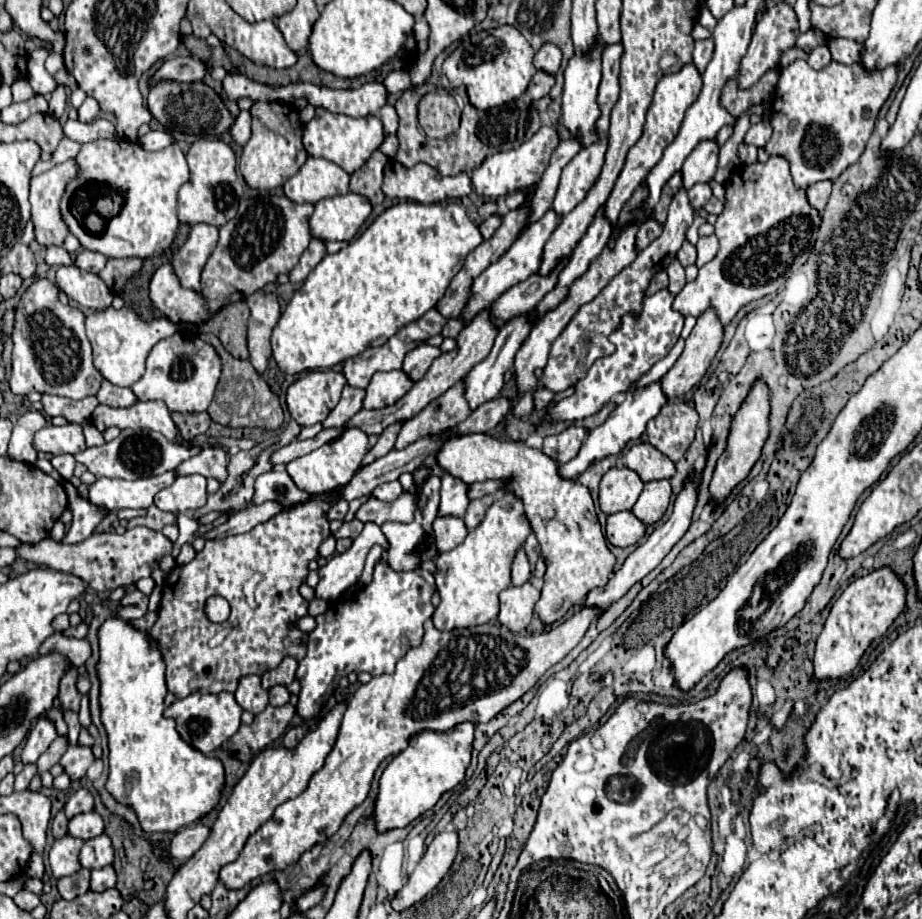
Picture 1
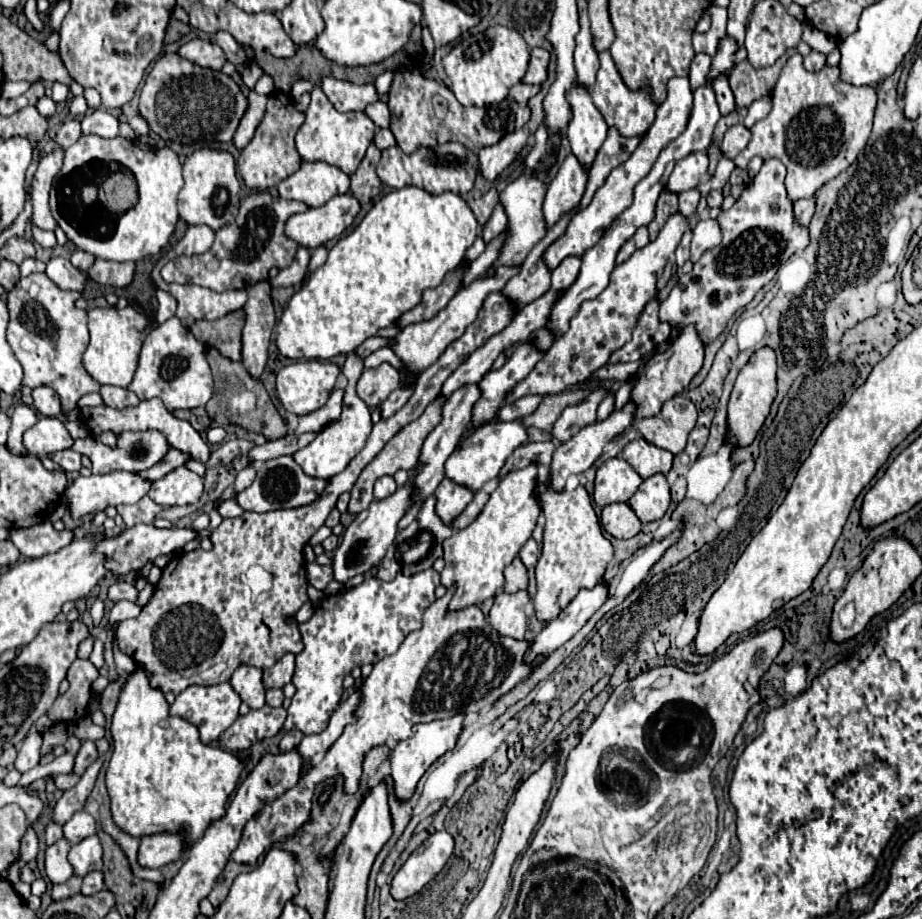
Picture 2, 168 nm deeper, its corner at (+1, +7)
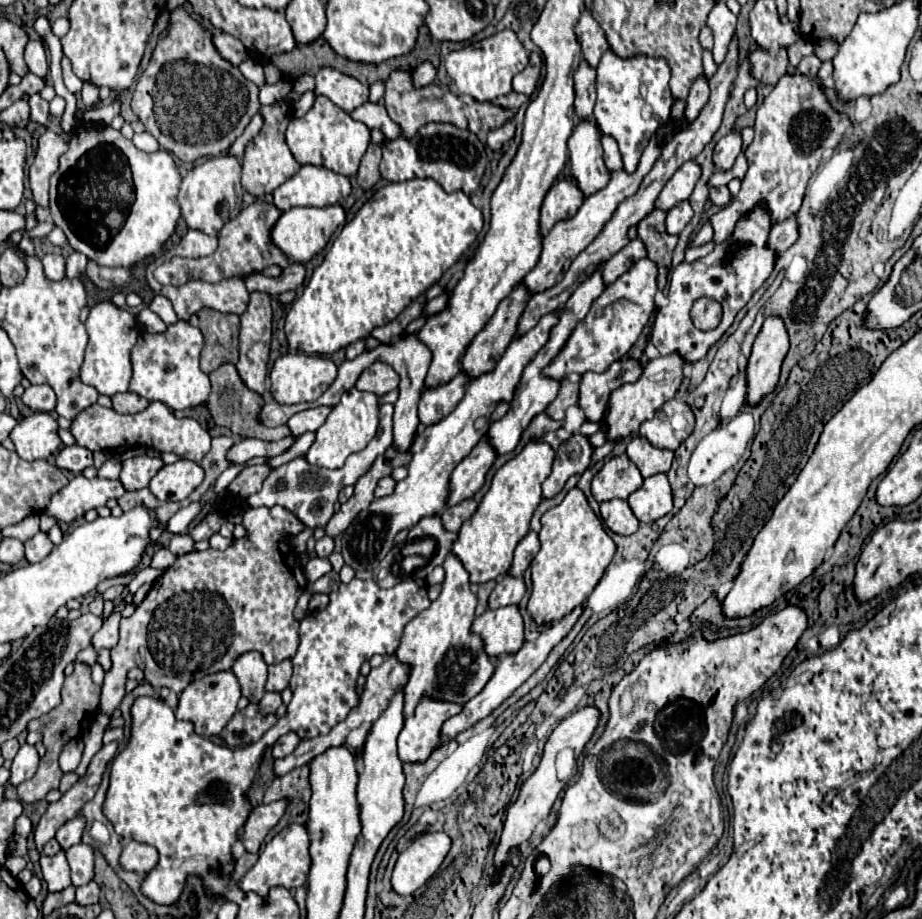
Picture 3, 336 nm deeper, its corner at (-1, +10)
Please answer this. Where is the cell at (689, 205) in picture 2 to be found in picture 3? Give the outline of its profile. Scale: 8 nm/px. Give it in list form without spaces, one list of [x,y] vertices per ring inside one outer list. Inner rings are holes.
[[[689,202],[677,204],[671,212],[667,212],[665,218],[665,230],[667,234],[681,234],[681,230],[689,224],[689,220],[693,218],[693,208]]]

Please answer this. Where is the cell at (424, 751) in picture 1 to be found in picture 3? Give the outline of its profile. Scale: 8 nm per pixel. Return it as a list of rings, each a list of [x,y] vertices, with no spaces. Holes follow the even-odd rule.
[[[423,696],[411,718],[399,734],[399,758],[403,762],[423,762],[439,746],[439,728],[443,722],[461,712],[455,702],[443,702]]]

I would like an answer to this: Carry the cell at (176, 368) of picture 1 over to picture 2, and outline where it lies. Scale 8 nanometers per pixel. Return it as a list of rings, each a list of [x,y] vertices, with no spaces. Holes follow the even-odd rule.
[[[177,317],[165,321],[147,335],[139,355],[139,367],[129,389],[139,399],[163,399],[169,411],[205,407],[213,393],[213,375],[205,359],[205,345],[199,343]]]

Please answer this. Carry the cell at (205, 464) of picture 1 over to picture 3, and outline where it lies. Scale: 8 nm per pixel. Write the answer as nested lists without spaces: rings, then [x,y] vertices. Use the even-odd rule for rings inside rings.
[[[131,456],[123,460],[123,470],[119,482],[127,492],[141,490],[149,486],[151,478],[159,472],[163,462],[159,458],[147,458],[147,456]]]

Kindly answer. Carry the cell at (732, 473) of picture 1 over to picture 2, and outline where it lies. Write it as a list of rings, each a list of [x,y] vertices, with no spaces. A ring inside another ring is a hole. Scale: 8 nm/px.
[[[761,347],[757,349],[749,363],[739,371],[731,399],[729,399],[729,407],[727,407],[727,443],[731,443],[733,447],[747,447],[755,441],[759,429],[763,427],[771,403],[777,395],[777,385],[775,385],[775,353],[769,347]]]

